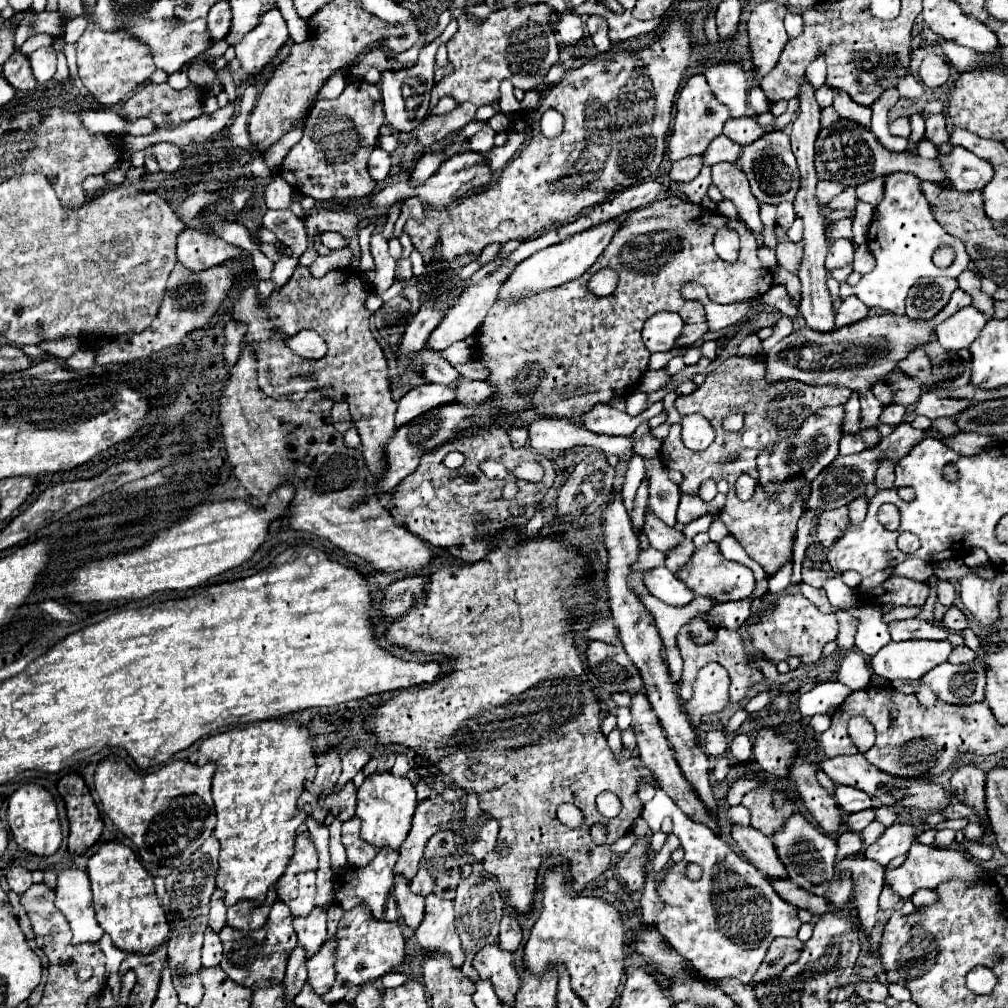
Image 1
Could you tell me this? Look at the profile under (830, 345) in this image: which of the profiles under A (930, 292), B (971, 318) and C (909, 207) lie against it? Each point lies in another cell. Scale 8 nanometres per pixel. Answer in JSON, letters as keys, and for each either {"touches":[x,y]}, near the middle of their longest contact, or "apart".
{"A":{"touches":[932,317]},"B":{"touches":[949,316]},"C":{"touches":[895,313]}}

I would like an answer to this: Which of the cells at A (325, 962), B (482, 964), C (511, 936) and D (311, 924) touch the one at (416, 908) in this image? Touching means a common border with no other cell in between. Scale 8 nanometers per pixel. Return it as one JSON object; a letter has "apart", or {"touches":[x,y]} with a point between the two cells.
{"A":"apart","B":"apart","C":"apart","D":"apart"}

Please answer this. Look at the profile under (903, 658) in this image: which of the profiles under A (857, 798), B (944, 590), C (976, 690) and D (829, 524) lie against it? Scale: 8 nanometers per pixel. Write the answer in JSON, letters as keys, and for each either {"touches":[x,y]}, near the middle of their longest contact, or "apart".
{"A":"apart","B":"apart","C":{"touches":[930,669]},"D":"apart"}

